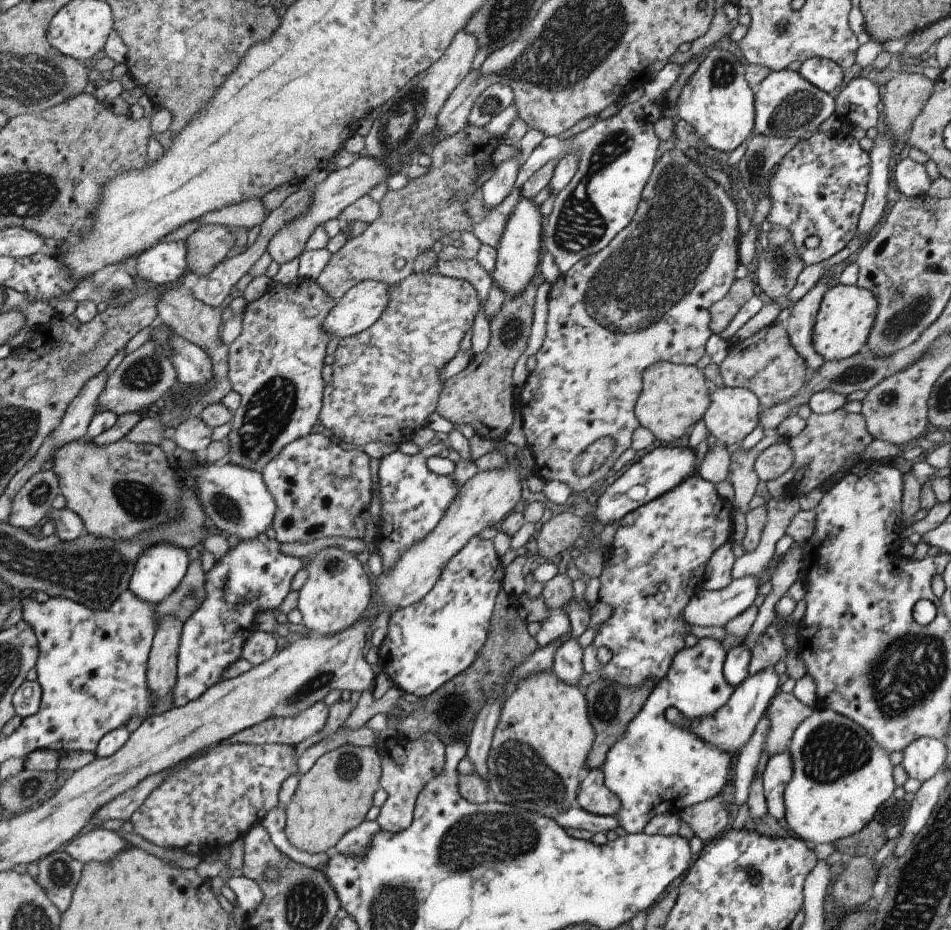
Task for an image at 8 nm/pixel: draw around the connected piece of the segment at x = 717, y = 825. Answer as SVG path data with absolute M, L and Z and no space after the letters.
M726 788L714 798L689 805L681 809L677 817L691 828L694 836L703 844L708 843L720 836L727 824L729 813L725 805L727 801L731 801L731 792L731 788Z

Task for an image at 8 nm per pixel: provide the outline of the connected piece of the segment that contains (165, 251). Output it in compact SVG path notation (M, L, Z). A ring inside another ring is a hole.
M165 241L139 254L135 271L142 281L165 285L177 281L187 266L184 241Z

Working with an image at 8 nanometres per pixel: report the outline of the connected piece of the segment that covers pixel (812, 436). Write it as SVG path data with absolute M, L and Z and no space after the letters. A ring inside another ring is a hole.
M841 409L829 414L811 413L805 422L807 426L786 442L794 454L792 468L795 469L794 479L787 491L798 497L817 487L824 491L826 485L830 485L825 479L829 480L837 470L843 470L845 466L852 467L859 460L865 446L872 441L860 413L853 414Z

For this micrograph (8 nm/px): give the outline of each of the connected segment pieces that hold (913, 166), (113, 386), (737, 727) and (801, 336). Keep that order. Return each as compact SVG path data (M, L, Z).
M905 157L895 165L893 182L895 182L899 193L916 197L925 194L932 181L929 179L923 164Z
M148 339L123 357L112 374L106 378L106 383L96 402L96 412L107 409L118 417L124 412L149 407L163 396L165 391L174 386L175 374L172 362L155 350L157 350L157 342Z
M767 666L753 676L745 678L731 694L729 700L711 716L686 719L676 708L669 707L665 710L663 718L673 726L687 729L704 743L717 746L719 750L725 750L727 754L731 754L732 760L735 761L745 742L749 740L755 725L764 717L765 710L777 690L778 682L779 676L775 674L773 666Z
M827 271L823 274L823 277L821 276L819 278L816 285L811 288L809 292L807 292L798 302L791 306L789 316L786 318L784 323L791 346L793 346L793 348L797 351L797 354L801 355L801 358L804 358L808 370L807 378L811 378L811 374L816 373L820 369L820 366L826 361L823 357L820 357L820 354L817 354L817 351L813 348L812 341L812 328L819 306L819 301L821 300L823 293L826 291L826 281L830 281L830 279L825 278L826 273Z

